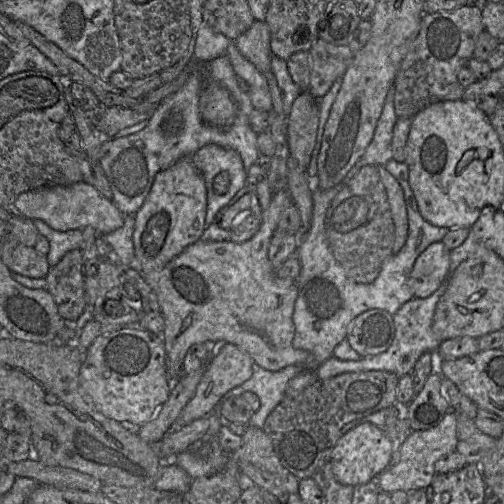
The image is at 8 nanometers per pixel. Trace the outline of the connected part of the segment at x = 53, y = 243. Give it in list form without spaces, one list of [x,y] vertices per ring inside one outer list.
[[[36,219],[33,223],[39,234],[49,242],[49,253],[46,256],[50,268],[53,268],[69,251],[81,249],[83,245],[82,230],[60,232],[49,227],[44,221]]]

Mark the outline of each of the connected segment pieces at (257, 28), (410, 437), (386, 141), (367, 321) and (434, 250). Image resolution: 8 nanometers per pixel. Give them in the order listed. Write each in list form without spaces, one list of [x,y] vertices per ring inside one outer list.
[[[264,21],[253,24],[235,41],[239,52],[249,60],[267,81],[273,110],[286,122],[283,113],[282,95],[271,70],[270,32]]]
[[[447,412],[440,423],[427,430],[410,431],[400,448],[400,460],[396,465],[388,466],[377,478],[377,484],[382,492],[393,493],[396,490],[409,492],[426,489],[436,474],[434,465],[442,456],[456,451],[457,413]]]
[[[393,83],[385,98],[373,138],[363,155],[346,174],[343,184],[349,182],[362,167],[366,165],[385,166],[389,160],[393,159],[393,129],[398,119],[394,105],[395,90],[395,84]]]
[[[370,309],[353,319],[346,339],[361,357],[368,357],[385,352],[394,335],[393,316],[382,309]]]
[[[439,241],[432,243],[419,255],[408,278],[414,297],[426,298],[442,285],[449,274],[450,253]]]

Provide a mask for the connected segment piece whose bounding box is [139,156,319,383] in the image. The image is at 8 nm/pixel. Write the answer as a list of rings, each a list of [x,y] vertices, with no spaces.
[[[290,156],[287,160],[288,182],[287,190],[273,194],[270,205],[263,212],[260,228],[248,241],[236,243],[226,241],[204,241],[199,239],[186,247],[183,252],[169,261],[159,270],[139,272],[143,280],[157,295],[160,313],[164,318],[164,331],[161,338],[165,347],[166,370],[171,383],[177,381],[183,374],[183,363],[188,349],[193,344],[213,342],[215,344],[233,344],[252,358],[254,364],[271,372],[277,372],[291,365],[297,365],[303,370],[314,370],[315,364],[311,354],[305,350],[295,349],[292,345],[295,335],[293,312],[298,289],[295,280],[281,279],[272,268],[268,259],[268,250],[273,233],[278,227],[283,211],[294,204],[300,213],[301,232],[304,234],[310,227],[313,200],[313,180],[303,171],[296,159]]]

